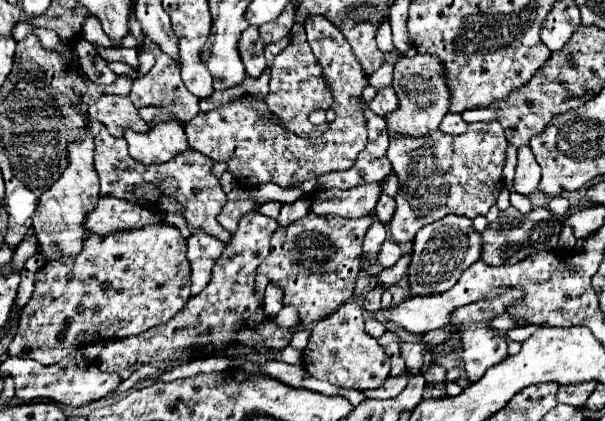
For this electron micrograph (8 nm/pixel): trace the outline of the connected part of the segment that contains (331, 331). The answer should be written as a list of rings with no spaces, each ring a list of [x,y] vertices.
[[[375,213],[371,217],[373,217],[373,225],[369,227],[365,241],[363,241],[363,253],[359,257],[359,275],[355,279],[353,297],[347,303],[343,303],[335,313],[331,313],[329,317],[325,317],[313,325],[309,343],[303,351],[303,367],[311,377],[329,381],[329,383],[333,383],[337,387],[345,387],[345,389],[375,389],[387,379],[389,369],[391,369],[383,347],[377,343],[377,339],[373,339],[365,333],[365,329],[363,329],[365,311],[359,305],[359,297],[363,295],[363,291],[369,287],[369,283],[373,279],[365,271],[365,265],[373,265],[377,261],[381,245],[387,237],[387,227],[383,223],[379,223]]]

